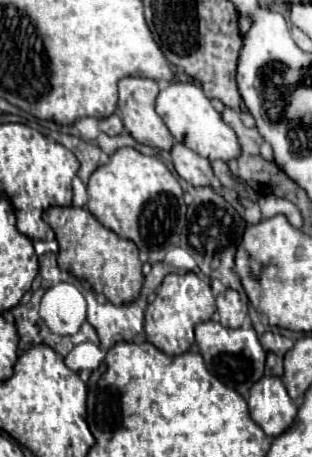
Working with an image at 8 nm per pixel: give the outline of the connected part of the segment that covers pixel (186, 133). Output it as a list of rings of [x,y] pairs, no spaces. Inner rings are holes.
[[[180,81],[170,83],[166,89],[162,89],[158,93],[156,111],[164,119],[166,127],[174,135],[174,139],[178,143],[190,147],[198,155],[202,155],[202,157],[206,157],[210,161],[214,161],[214,159],[232,161],[232,159],[240,157],[242,147],[240,147],[240,141],[238,141],[234,129],[228,127],[222,121],[222,115],[212,107],[210,99],[202,93],[200,85],[196,85],[196,83],[180,83]]]

